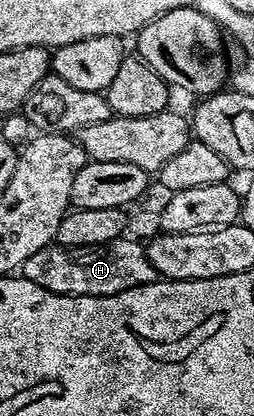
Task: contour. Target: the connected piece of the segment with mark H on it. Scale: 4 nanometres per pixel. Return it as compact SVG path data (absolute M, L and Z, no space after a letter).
M122 238L112 240L99 246L87 246L86 248L62 248L60 246L50 246L43 250L35 250L27 262L23 262L19 272L22 277L39 286L43 290L54 292L60 296L110 296L119 294L123 290L131 290L140 284L150 284L159 279L155 266L151 264L151 258L147 258L145 253L145 244Z

